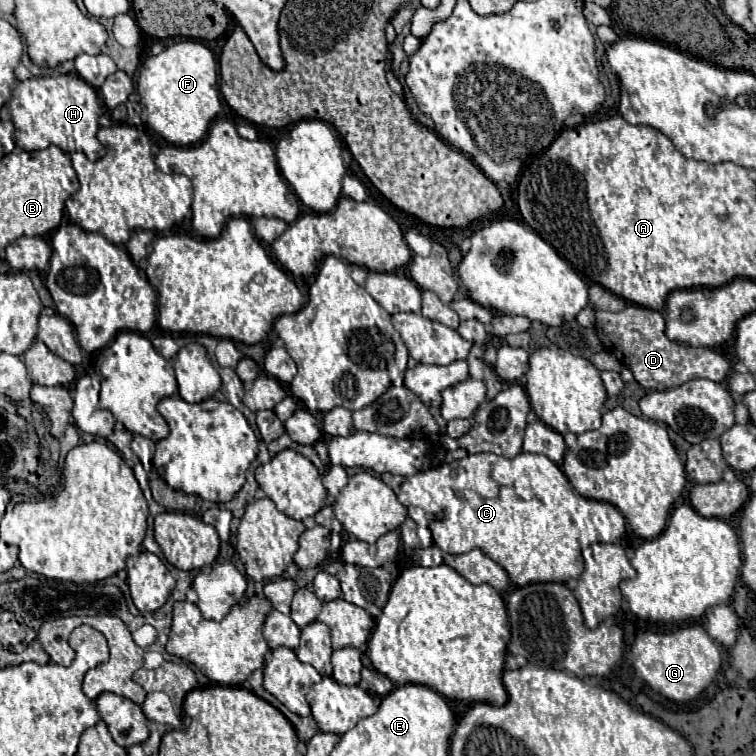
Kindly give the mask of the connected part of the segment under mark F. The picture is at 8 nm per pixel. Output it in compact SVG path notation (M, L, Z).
M182 39L167 46L161 54L146 58L139 68L136 89L143 104L141 118L144 124L175 146L191 146L201 142L207 136L211 120L221 110L217 60L199 40Z

